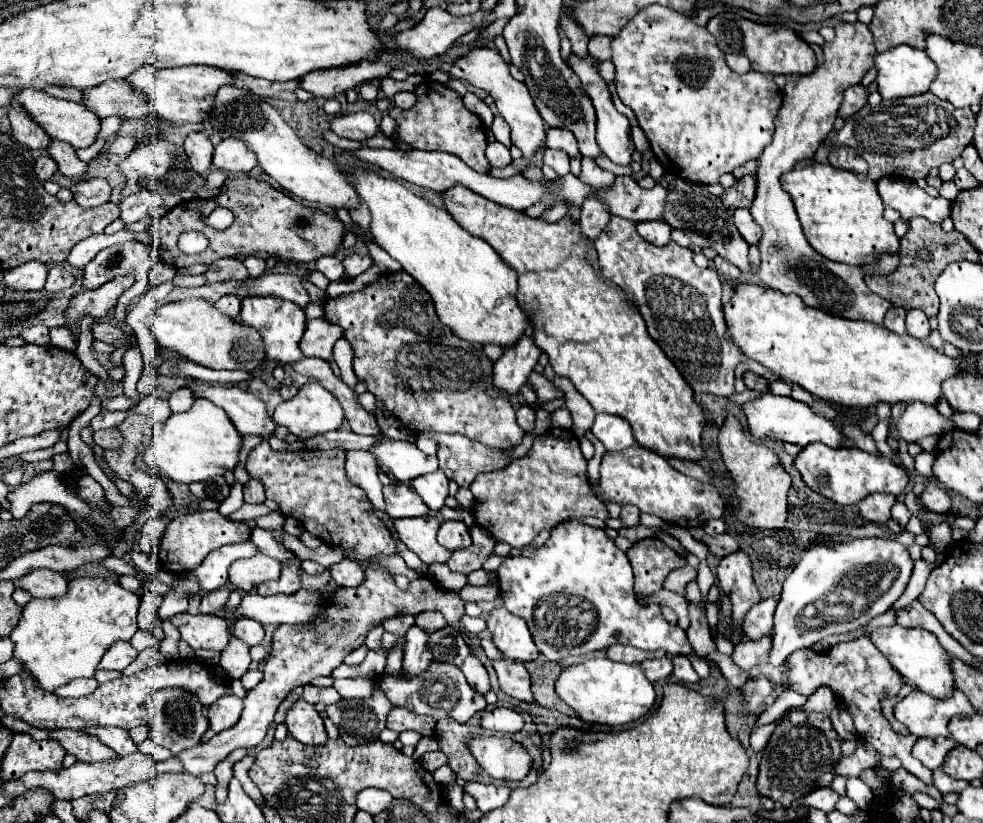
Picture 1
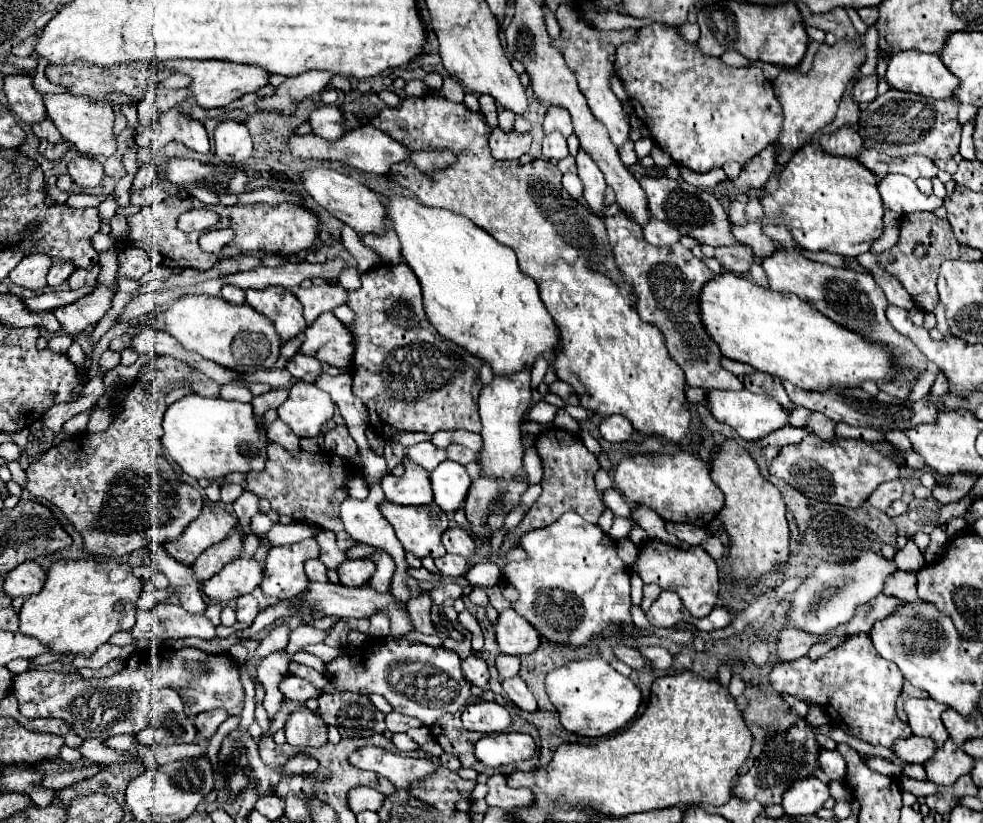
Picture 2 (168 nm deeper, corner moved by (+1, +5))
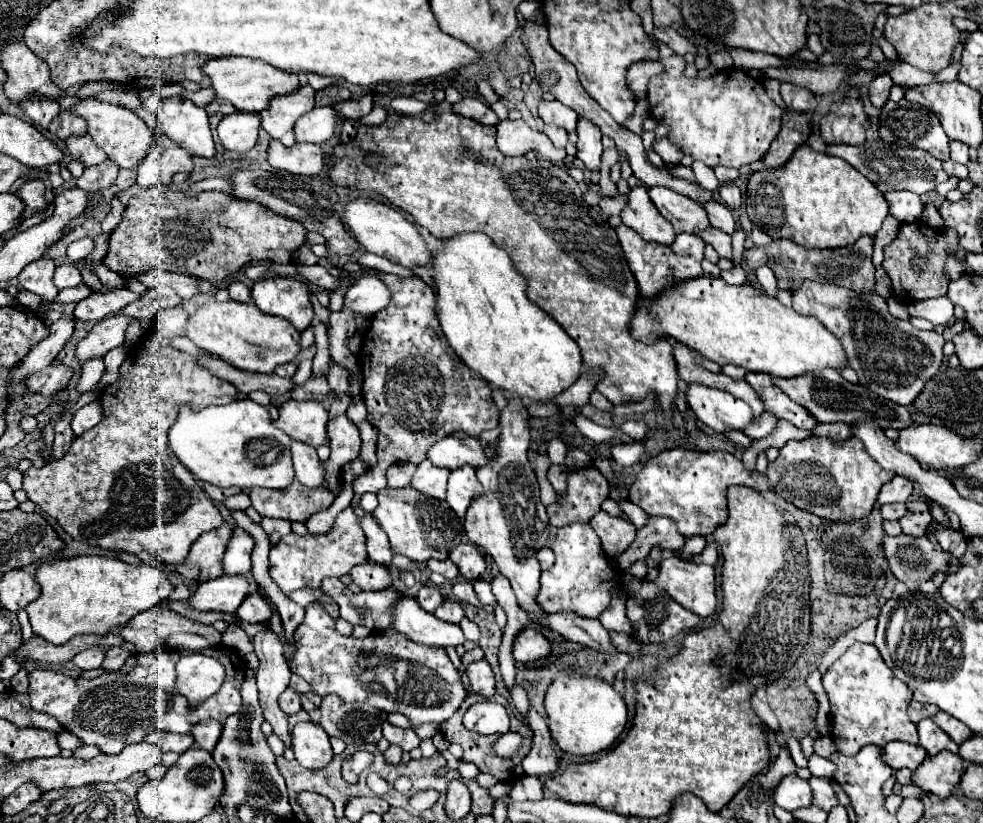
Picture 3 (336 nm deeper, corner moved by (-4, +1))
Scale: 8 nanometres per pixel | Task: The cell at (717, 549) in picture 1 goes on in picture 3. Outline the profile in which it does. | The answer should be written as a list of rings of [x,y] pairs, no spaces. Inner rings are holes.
[[[650,517],[648,525],[638,529],[636,541],[620,555],[620,567],[630,569],[636,561],[648,557],[648,551],[652,547],[662,547],[670,551],[680,551],[684,547],[686,539],[678,533],[676,523],[668,517]]]

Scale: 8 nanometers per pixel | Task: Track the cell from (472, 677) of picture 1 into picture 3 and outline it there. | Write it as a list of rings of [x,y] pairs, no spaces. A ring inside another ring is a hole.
[[[474,661],[466,667],[466,675],[470,679],[470,685],[476,693],[484,695],[486,699],[490,699],[496,691],[494,691],[494,673],[488,665],[488,661]]]

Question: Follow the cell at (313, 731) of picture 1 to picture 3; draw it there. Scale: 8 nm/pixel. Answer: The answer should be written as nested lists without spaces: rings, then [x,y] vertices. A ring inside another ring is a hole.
[[[300,721],[292,729],[292,751],[296,761],[308,769],[326,767],[334,753],[328,741],[328,733],[318,723]]]

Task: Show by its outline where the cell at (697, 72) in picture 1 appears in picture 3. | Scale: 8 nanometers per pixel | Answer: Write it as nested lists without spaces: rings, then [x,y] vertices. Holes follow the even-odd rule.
[[[676,53],[670,55],[668,59],[660,59],[660,63],[664,65],[664,71],[660,75],[654,75],[648,83],[650,117],[656,123],[664,123],[670,129],[666,137],[674,145],[678,145],[684,155],[692,157],[694,161],[702,161],[708,167],[724,165],[724,167],[740,169],[742,165],[760,161],[768,153],[770,143],[776,139],[776,135],[780,131],[784,109],[780,109],[766,95],[762,79],[756,79],[740,69],[724,69],[706,79],[688,79],[684,75],[686,61],[682,55],[676,55]]]

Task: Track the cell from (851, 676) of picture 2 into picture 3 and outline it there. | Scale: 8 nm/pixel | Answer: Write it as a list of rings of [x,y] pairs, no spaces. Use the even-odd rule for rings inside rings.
[[[854,643],[846,653],[828,667],[822,685],[830,699],[832,739],[840,753],[856,755],[864,745],[886,747],[890,741],[919,743],[917,725],[910,723],[906,707],[912,691],[892,675],[892,669],[880,659],[880,653],[870,643]]]

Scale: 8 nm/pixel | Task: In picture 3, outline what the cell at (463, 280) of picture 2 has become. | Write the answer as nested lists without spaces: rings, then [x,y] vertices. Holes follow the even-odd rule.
[[[460,233],[442,239],[440,243],[442,249],[432,253],[428,263],[436,285],[436,319],[448,339],[448,345],[462,359],[462,363],[486,379],[492,387],[502,387],[510,393],[542,403],[568,389],[582,373],[580,349],[576,341],[562,331],[560,323],[528,299],[528,281],[516,271],[512,257],[502,247],[498,249],[484,233]]]

